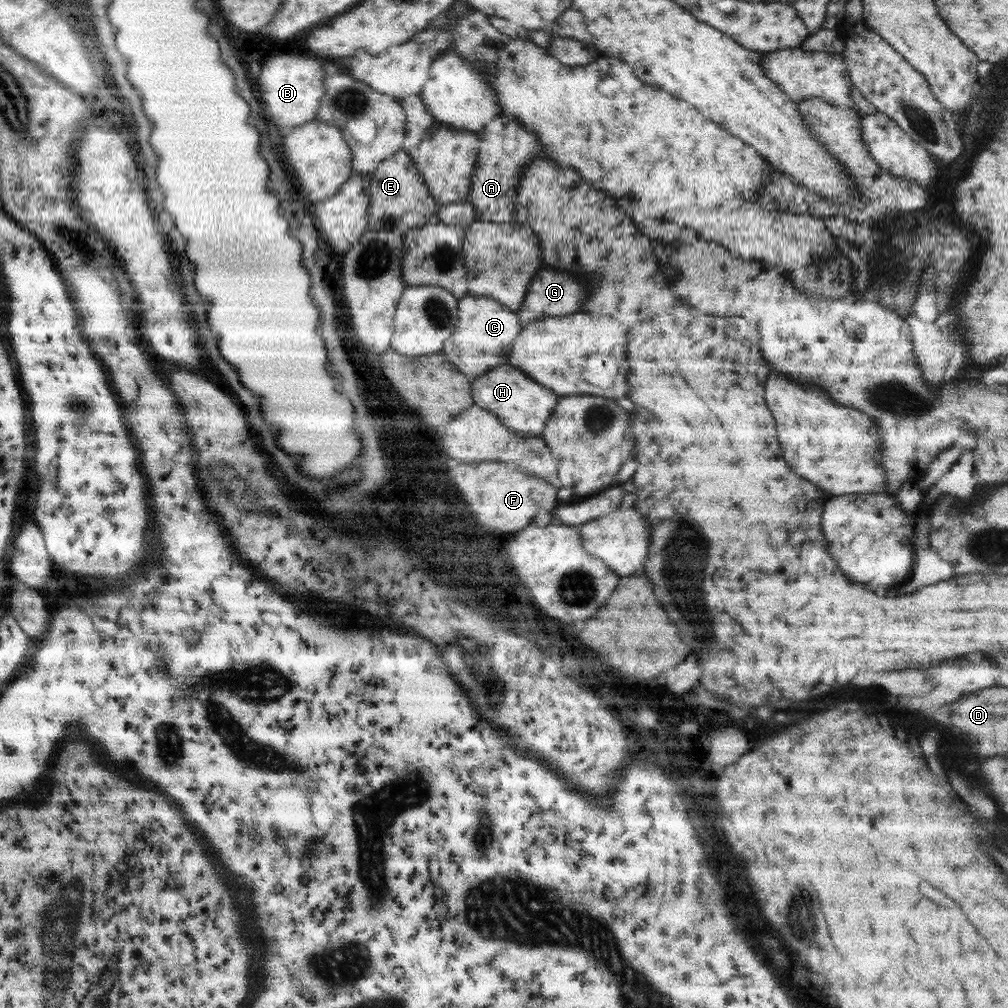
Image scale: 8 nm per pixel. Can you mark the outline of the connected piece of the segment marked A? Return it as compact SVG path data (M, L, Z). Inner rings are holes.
M505 113L495 115L476 135L479 136L476 166L471 173L470 187L465 199L473 205L475 221L511 223L514 220L513 186L517 186L519 174L529 164L529 160L535 159L535 156L543 156L543 148L539 146L537 138L527 132L518 120L505 116Z

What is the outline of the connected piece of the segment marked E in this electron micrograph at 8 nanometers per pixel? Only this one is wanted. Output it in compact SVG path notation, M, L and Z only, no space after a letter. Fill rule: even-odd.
M399 149L391 157L382 160L367 177L370 188L367 231L391 231L402 235L406 229L419 228L435 217L439 205L431 198L424 180L404 150Z

